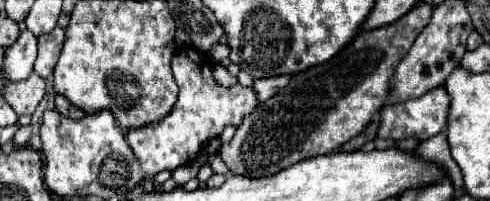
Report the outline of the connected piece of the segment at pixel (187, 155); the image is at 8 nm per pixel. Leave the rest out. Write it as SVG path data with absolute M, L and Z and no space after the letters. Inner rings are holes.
M194 47L180 49L174 55L172 73L180 87L180 95L172 113L166 115L160 123L152 123L126 133L134 155L144 167L146 179L164 169L176 169L180 165L186 165L188 161L194 161L206 141L220 137L226 125L238 127L244 115L248 115L248 111L252 111L258 101L256 91L252 91L252 87L242 87L240 83L236 83L234 87L218 85L212 77L206 55L196 51Z

